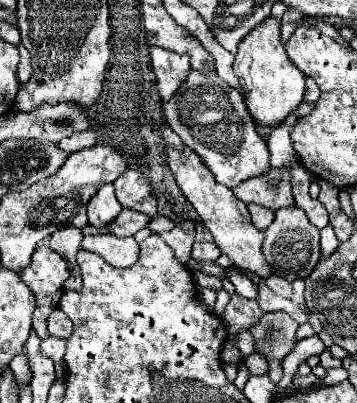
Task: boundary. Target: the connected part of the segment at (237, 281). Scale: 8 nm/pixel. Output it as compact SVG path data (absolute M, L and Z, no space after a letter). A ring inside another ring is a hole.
M227 268L227 270L229 270L229 276L227 276L227 278L233 282L235 290L237 290L241 296L249 298L249 300L257 300L257 286L255 286L247 276L239 274L237 270L233 270L233 268Z

